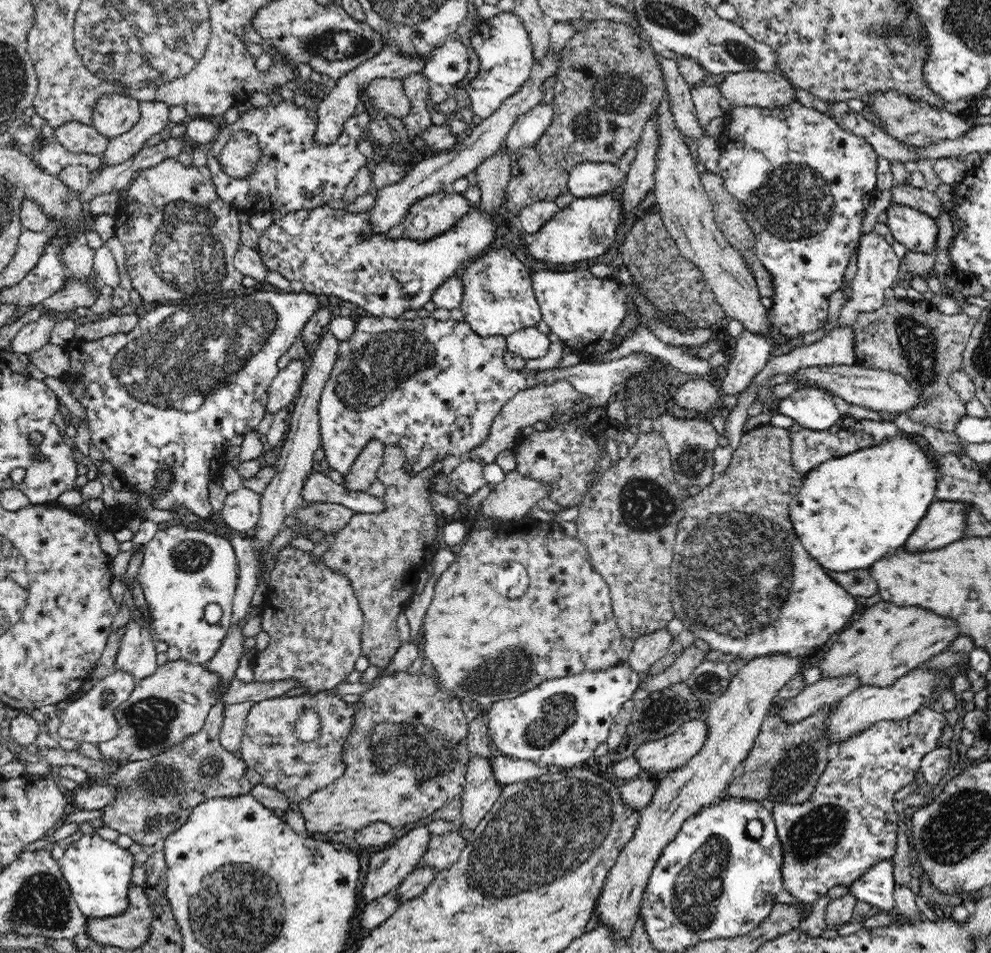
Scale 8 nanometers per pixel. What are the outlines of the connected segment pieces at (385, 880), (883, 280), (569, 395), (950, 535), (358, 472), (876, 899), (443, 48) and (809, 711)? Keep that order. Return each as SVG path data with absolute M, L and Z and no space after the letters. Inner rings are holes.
M426 826L416 827L408 831L393 845L387 845L370 855L368 858L368 872L366 881L362 886L362 900L365 906L378 898L384 898L386 894L393 893L397 886L418 866L422 859L431 836Z
M862 233L856 250L858 259L858 271L856 277L849 284L852 288L852 295L846 299L839 315L838 327L852 327L857 321L860 312L872 312L878 310L884 304L884 290L894 284L898 278L901 259L894 253L892 245L873 233Z
M556 378L554 382L538 382L534 388L526 388L519 390L512 398L505 402L500 408L500 412L492 418L492 424L488 426L488 434L484 434L484 440L480 442L476 448L472 448L467 453L466 458L470 458L470 454L474 455L474 459L478 458L483 464L495 462L496 456L502 450L512 449L516 442L516 432L525 426L531 426L536 422L546 422L549 418L562 416L566 410L572 408L583 394L578 393L574 386L565 378Z
M932 501L916 530L904 542L910 553L938 550L964 538L968 507L962 501Z
M370 438L370 442L365 444L354 461L350 472L342 478L344 480L340 479L342 485L348 490L367 490L371 484L374 484L378 479L377 472L382 466L386 446L384 440Z
M882 861L868 869L862 878L850 884L850 893L858 900L879 907L892 917L892 925L902 924L894 900L892 861Z
M449 37L430 54L422 74L431 82L452 89L468 74L470 57L459 38Z
M851 676L820 680L805 687L798 696L780 701L773 714L780 717L786 725L791 725L814 716L828 705L834 705L840 698L848 696L859 687L860 682Z

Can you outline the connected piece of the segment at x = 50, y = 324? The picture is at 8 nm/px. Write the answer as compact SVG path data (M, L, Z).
M49 312L46 316L26 324L11 341L9 350L16 356L20 354L30 356L40 350L49 343L52 329L59 319L58 315Z

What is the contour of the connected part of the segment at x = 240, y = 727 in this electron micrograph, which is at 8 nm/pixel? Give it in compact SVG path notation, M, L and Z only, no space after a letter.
M246 701L225 706L224 722L219 732L219 740L226 751L233 753L247 741L246 719L252 704L252 701Z

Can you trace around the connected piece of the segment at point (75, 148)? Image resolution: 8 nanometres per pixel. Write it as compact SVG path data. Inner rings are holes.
M76 120L54 129L52 141L64 146L70 153L87 153L101 156L107 150L109 139L90 125Z

